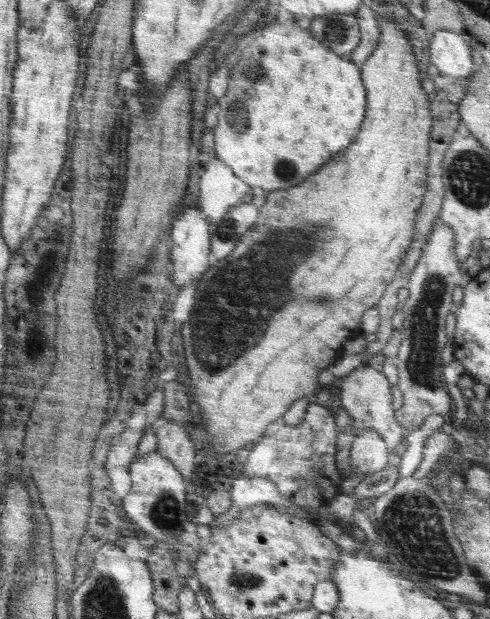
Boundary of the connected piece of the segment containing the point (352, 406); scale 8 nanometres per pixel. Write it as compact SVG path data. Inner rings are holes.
M368 365L360 366L351 374L342 378L334 388L341 395L341 407L348 412L352 419L352 425L348 426L353 430L353 434L358 435L368 428L374 428L374 432L380 432L385 443L389 447L389 452L399 452L398 446L403 442L404 430L398 420L394 420L394 410L392 410L392 392L390 392L390 381L382 372L370 368Z

